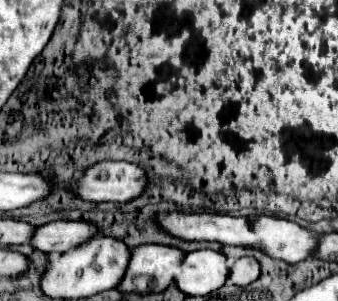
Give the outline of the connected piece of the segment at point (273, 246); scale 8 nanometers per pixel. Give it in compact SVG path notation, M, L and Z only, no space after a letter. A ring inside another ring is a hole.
M271 215L249 217L249 227L253 229L253 241L247 247L269 253L269 257L277 257L281 261L299 263L309 259L317 245L317 235L313 231L287 219Z

